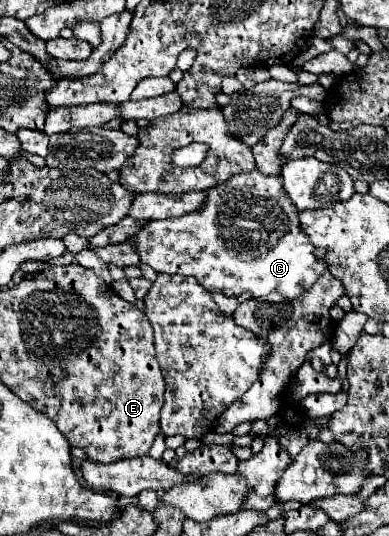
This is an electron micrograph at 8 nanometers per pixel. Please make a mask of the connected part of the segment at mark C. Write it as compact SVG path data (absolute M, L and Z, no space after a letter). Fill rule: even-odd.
M252 170L232 176L232 180L208 190L208 200L200 212L180 218L152 220L144 224L132 242L140 250L142 262L150 264L156 272L194 276L208 292L222 290L232 296L250 292L252 298L264 298L276 290L286 298L296 298L328 270L328 262L314 256L314 246L308 240L308 234L300 228L298 214L298 208L282 188L280 176L264 176L260 170Z

